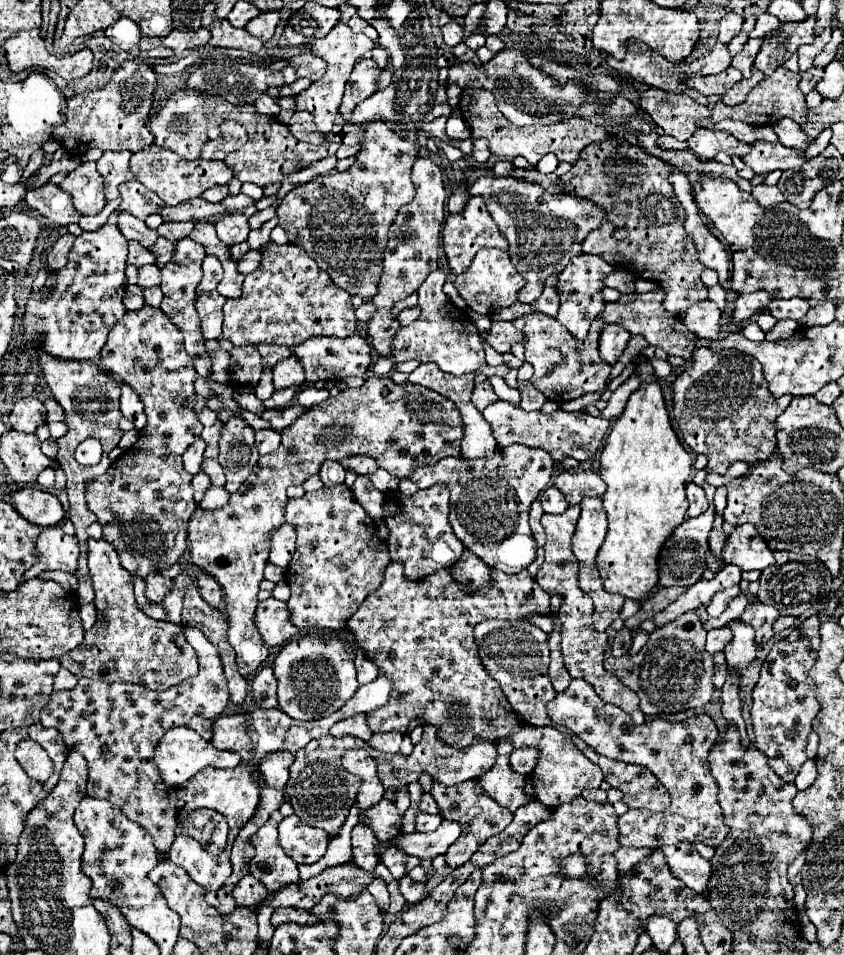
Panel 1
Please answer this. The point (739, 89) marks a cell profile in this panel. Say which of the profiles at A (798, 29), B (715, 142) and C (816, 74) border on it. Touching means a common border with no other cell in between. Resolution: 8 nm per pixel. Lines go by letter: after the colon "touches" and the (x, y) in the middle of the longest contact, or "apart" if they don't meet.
A: touches (760, 71)
B: apart
C: apart

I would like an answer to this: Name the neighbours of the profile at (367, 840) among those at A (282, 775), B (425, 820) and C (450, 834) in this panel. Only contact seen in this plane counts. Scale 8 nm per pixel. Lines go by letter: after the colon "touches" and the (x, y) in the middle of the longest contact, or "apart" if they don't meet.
A: apart
B: apart
C: touches (375, 851)

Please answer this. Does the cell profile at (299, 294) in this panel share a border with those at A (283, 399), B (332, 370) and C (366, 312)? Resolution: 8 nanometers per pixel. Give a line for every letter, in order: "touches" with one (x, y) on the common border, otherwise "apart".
A: apart
B: touches (323, 335)
C: touches (354, 316)

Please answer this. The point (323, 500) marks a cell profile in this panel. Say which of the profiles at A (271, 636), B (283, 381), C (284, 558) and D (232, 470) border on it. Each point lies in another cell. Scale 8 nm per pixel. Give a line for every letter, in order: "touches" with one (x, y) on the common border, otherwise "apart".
A: touches (290, 617)
B: apart
C: touches (295, 542)
D: apart

